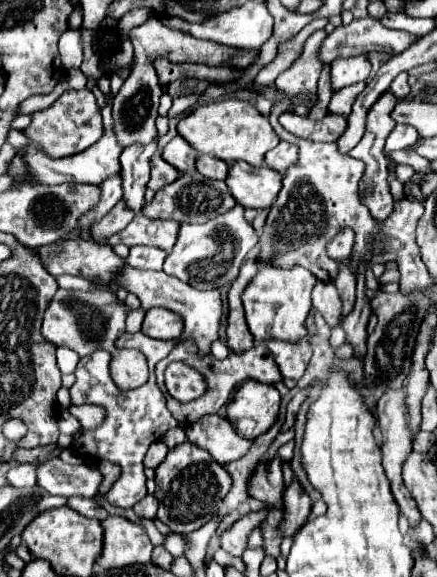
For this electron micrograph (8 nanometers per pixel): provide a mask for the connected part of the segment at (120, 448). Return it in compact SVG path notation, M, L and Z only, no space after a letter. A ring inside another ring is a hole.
M124 332L116 340L118 348L138 348L140 352L146 354L148 366L150 366L150 380L142 388L134 390L120 390L114 380L110 378L110 354L104 350L92 352L92 356L80 358L76 366L76 382L70 388L70 402L72 404L96 404L106 410L104 422L94 428L94 430L78 430L72 436L72 448L82 454L82 456L92 456L92 458L106 458L122 468L120 480L112 486L112 490L106 494L106 500L112 502L114 506L122 508L132 508L138 500L146 496L146 476L144 476L144 456L150 448L152 442L160 440L164 432L168 432L174 426L180 426L180 422L170 416L166 408L166 398L156 386L154 378L154 366L158 360L162 360L172 348L172 340L154 340L150 336L144 336L144 332L128 334Z

